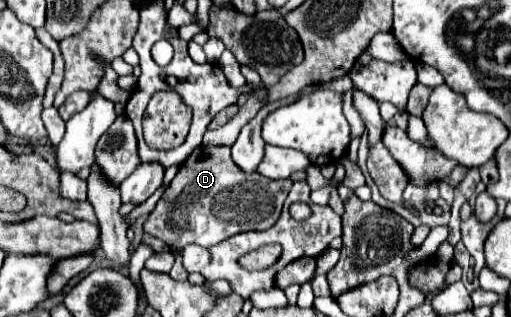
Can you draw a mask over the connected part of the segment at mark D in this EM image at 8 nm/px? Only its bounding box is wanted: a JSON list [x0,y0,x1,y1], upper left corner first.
[144,146,290,280]

